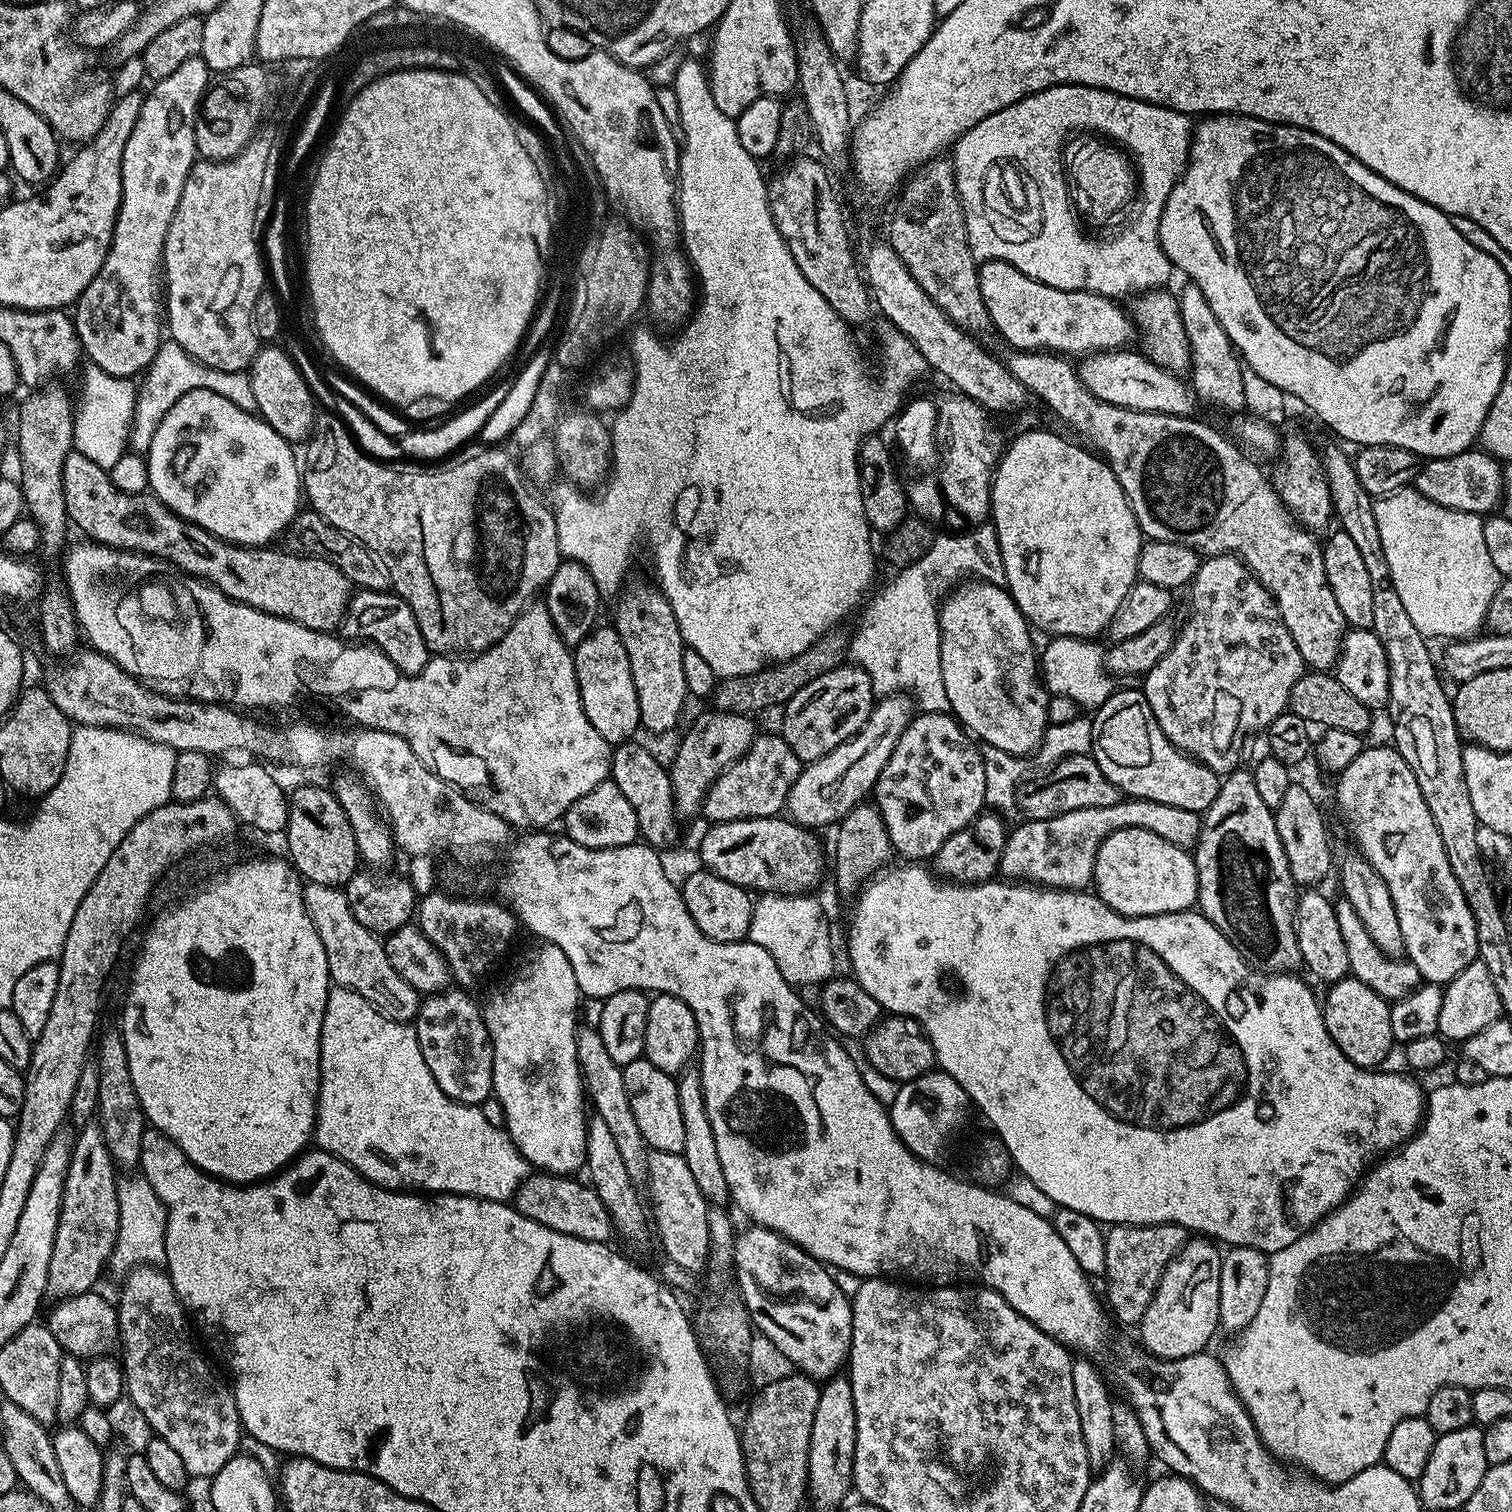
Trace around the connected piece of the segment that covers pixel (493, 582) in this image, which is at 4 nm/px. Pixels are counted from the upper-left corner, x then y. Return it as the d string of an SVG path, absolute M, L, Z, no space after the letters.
M321 411L312 426L312 434L306 441L304 456L302 452L302 492L310 503L311 511L316 512L330 526L342 530L348 536L353 536L359 544L364 544L372 551L373 556L384 565L392 579L391 591L400 596L410 606L414 618L418 622L418 630L422 630L422 638L426 642L429 653L432 654L475 654L485 652L494 646L514 626L520 613L533 603L532 596L543 593L548 587L550 578L554 578L554 570L562 562L558 530L556 529L556 514L535 496L533 485L524 474L523 467L507 452L504 446L485 446L480 442L472 442L460 448L454 458L445 459L435 466L420 466L417 472L399 472L396 468L387 468L376 460L371 460L366 453L360 452L358 445L352 441L350 433L344 429L344 424L336 416Z

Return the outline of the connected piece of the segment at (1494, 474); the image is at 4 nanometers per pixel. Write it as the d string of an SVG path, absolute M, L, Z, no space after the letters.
M1469 450L1421 463L1414 487L1426 498L1430 498L1430 502L1438 502L1438 506L1446 506L1450 510L1490 514L1502 504L1504 468L1495 456L1490 456L1483 450Z

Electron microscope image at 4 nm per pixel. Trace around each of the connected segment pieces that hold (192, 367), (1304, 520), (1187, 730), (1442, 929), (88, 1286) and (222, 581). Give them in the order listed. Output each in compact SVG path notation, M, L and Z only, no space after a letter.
M170 338L161 341L159 350L154 356L151 366L146 369L137 385L135 412L131 424L129 447L139 454L146 454L150 442L153 441L154 430L161 424L164 417L174 403L190 390L212 390L216 394L229 399L234 406L239 406L247 412L256 412L257 403L254 388L250 384L248 373L236 371L220 371L206 367L182 350L182 346Z
M1285 435L1276 462L1276 469L1270 472L1272 487L1280 495L1280 501L1288 507L1288 512L1296 519L1296 523L1309 530L1324 528L1328 523L1331 525L1334 520L1332 499L1320 466L1317 445L1312 445L1304 436Z
M1225 554L1201 559L1200 568L1196 572L1196 577L1192 579L1187 592L1188 621L1184 625L1182 623L1179 625L1176 641L1172 643L1168 653L1143 677L1142 691L1146 702L1150 702L1150 710L1154 710L1154 718L1158 722L1162 734L1166 734L1166 738L1170 738L1170 742L1175 748L1185 752L1188 756L1193 756L1195 760L1200 760L1206 767L1214 769L1218 774L1227 774L1237 767L1236 759L1240 756L1240 724L1267 726L1270 722L1274 722L1274 718L1282 715L1288 707L1288 699L1294 684L1306 672L1306 665L1302 654L1298 654L1298 646L1294 646L1294 638L1290 638L1290 630L1286 630L1286 622L1282 622L1282 614L1278 610L1276 599L1256 581L1255 576L1249 573L1239 556Z
M1365 747L1364 751L1356 755L1354 762L1350 762L1350 766L1342 769L1337 779L1340 781L1336 784L1336 804L1340 807L1340 812L1344 815L1344 820L1348 823L1353 838L1356 839L1355 847L1370 862L1370 866L1374 866L1374 870L1378 870L1378 874L1382 874L1386 886L1390 886L1390 898L1394 898L1394 910L1398 910L1398 922L1402 925L1406 959L1416 967L1421 981L1446 986L1451 980L1458 978L1458 974L1462 974L1462 970L1466 970L1466 966L1470 966L1470 962L1477 960L1478 926L1474 926L1474 914L1470 912L1466 894L1462 894L1462 886L1458 886L1458 878L1454 878L1454 870L1450 870L1450 862L1446 858L1446 846L1442 846L1442 838L1438 835L1438 826L1434 826L1434 818L1430 814L1430 809L1426 807L1426 798L1422 798L1422 790L1418 790L1418 778L1414 778L1414 770L1410 770L1410 766L1402 758L1402 754L1396 752L1395 747L1387 747Z
M99 1123L87 1124L72 1141L72 1161L64 1183L62 1210L58 1214L58 1234L54 1234L54 1250L50 1254L46 1293L49 1301L59 1302L93 1291L105 1275L120 1229L117 1183L118 1169L110 1150L106 1150L106 1138Z
M75 450L69 453L62 466L62 490L65 494L68 520L75 526L77 524L88 535L85 537L89 541L104 544L108 548L119 548L165 560L184 575L194 576L205 584L214 585L218 590L222 590L222 594L226 594L240 604L250 606L254 610L262 610L266 614L274 614L278 618L293 620L315 632L332 634L341 627L344 613L348 611L348 601L354 595L354 586L346 578L346 574L338 570L338 566L322 558L298 556L287 550L275 552L275 547L272 546L245 548L240 544L227 544L217 536L211 536L206 530L174 514L162 501L151 494L124 493L112 484L108 470L95 465Z

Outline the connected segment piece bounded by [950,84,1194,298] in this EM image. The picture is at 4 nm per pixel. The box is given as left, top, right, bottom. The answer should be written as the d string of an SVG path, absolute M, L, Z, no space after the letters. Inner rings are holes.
M1059 84L1059 85L1058 85L1058 86L1054 86L1054 87L1053 87L1053 88L1047 88L1047 89L1046 89L1046 90L1042 90L1042 91L1041 91L1041 92L1035 92L1035 93L1034 93L1034 94L1030 94L1030 95L1029 95L1029 96L1027 96L1027 97L1026 97L1026 98L1022 98L1022 99L1021 99L1021 100L1019 100L1019 101L1018 101L1018 102L1014 102L1014 106L1006 106L1006 110L998 110L998 114L990 114L990 115L989 115L989 116L987 116L987 117L986 117L986 118L982 118L982 122L978 122L978 126L974 126L974 127L973 127L973 128L972 128L972 129L970 129L970 130L969 130L969 131L968 131L968 133L966 133L966 134L965 134L965 136L962 136L962 137L960 137L960 139L959 139L959 140L957 140L957 141L956 141L956 143L955 143L955 145L954 145L954 147L953 147L953 148L952 148L952 149L951 149L951 152L950 152L950 159L951 159L951 162L952 162L952 169L953 169L953 170L954 170L954 182L955 182L955 183L956 183L956 189L957 189L957 190L958 190L958 198L959 198L959 199L960 199L960 205L961 205L961 206L962 206L962 210L963 210L963 211L964 211L964 221L965 221L965 222L966 222L966 234L967 234L967 235L968 235L968 245L969 245L969 246L971 246L971 248L973 248L973 250L978 250L978 252L979 252L979 255L980 255L980 256L981 256L981 257L984 257L984 258L991 258L991 259L993 259L993 260L1008 260L1008 261L1010 261L1010 263L1012 263L1012 264L1013 264L1013 266L1014 266L1014 267L1016 267L1016 268L1017 268L1017 269L1018 269L1018 270L1022 270L1022 274L1026 274L1026 275L1027 275L1027 276L1029 276L1029 277L1030 277L1030 278L1034 278L1034 279L1035 279L1035 280L1037 280L1037 281L1038 281L1038 282L1042 282L1042 283L1043 283L1043 284L1045 284L1045 285L1046 285L1046 286L1054 286L1054 290L1062 290L1062 291L1063 291L1063 292L1097 292L1097 294L1098 294L1098 295L1099 295L1099 296L1107 296L1107 297L1109 297L1109 298L1121 298L1121 297L1120 297L1120 296L1124 296L1124 295L1126 295L1126 294L1127 294L1127 292L1132 292L1132 293L1131 293L1131 294L1139 294L1139 293L1142 293L1142 292L1150 292L1150 291L1153 291L1153 290L1160 290L1160 289L1163 289L1163 288L1164 288L1164 287L1165 287L1165 285L1167 285L1167 284L1164 284L1164 283L1166 283L1166 282L1167 282L1167 280L1168 280L1168 279L1170 279L1170 278L1171 278L1171 276L1174 276L1174 269L1173 269L1173 266L1172 266L1172 264L1171 264L1171 263L1170 263L1170 261L1169 261L1169 260L1168 260L1168 259L1167 259L1167 258L1166 258L1166 254L1165 254L1165 253L1164 253L1164 251L1163 251L1163 250L1162 250L1162 246L1161 246L1161 245L1160 245L1160 219L1161 219L1161 218L1162 218L1162 210L1163 210L1163 209L1164 209L1164 207L1165 207L1165 206L1166 206L1166 198L1170 198L1170 190L1174 190L1174 186L1175 186L1175 185L1176 185L1176 182L1177 182L1177 180L1179 180L1179 178L1180 178L1180 175L1182 175L1182 174L1183 174L1183 173L1184 173L1184 168L1185 168L1185 166L1186 166L1186 165L1187 165L1187 164L1188 164L1188 151L1189 151L1189 150L1190 150L1190 146L1191 146L1191 145L1192 145L1192 134L1193 134L1193 131L1194 131L1194 120L1193 120L1193 117L1192 117L1192 116L1191 116L1191 115L1189 115L1189 113L1187 113L1187 112L1179 112L1179 111L1178 111L1178 110L1174 110L1174 109L1173 109L1173 108L1164 108L1164 107L1163 107L1163 106L1161 106L1161 104L1151 104L1151 103L1150 103L1150 102L1146 102L1146 101L1145 101L1145 100L1135 100L1135 99L1134 99L1134 98L1126 98L1126 97L1125 97L1125 96L1123 96L1123 95L1122 95L1122 94L1114 94L1114 93L1113 93L1113 92L1111 92L1111 91L1110 91L1110 90L1102 90L1102 89L1101 89L1101 88L1087 88L1087 87L1086 87L1086 86L1082 86L1082 85L1081 85L1081 84ZM1077 130L1083 130L1083 131L1084 131L1084 132L1085 132L1085 133L1088 133L1088 134L1099 134L1099 135L1100 135L1100 136L1101 136L1101 137L1104 137L1104 138L1107 138L1107 139L1108 139L1108 140L1109 140L1109 141L1112 141L1112 142L1115 142L1115 143L1116 143L1116 144L1117 144L1117 145L1120 145L1120 146L1123 146L1123 147L1124 147L1124 148L1125 148L1125 149L1127 149L1127 151L1128 151L1128 152L1129 152L1129 153L1130 153L1130 156L1131 156L1131 159L1132 159L1132 160L1133 160L1133 161L1134 161L1134 167L1135 167L1135 169L1136 169L1136 171L1137 171L1137 173L1138 173L1138 207L1137 207L1137 208L1136 208L1136 209L1135 209L1135 212L1136 212L1136 211L1137 211L1137 212L1136 212L1136 217L1134 217L1134 218L1133 218L1133 220L1132 220L1132 225L1130 225L1130 224L1131 224L1131 220L1130 220L1130 223L1129 223L1129 224L1128 224L1128 225L1127 225L1127 226L1124 226L1124 227L1121 227L1121 228L1120 228L1120 229L1119 229L1119 231L1117 231L1117 232L1120 232L1120 231L1121 231L1121 232L1120 232L1120 233L1118 233L1118 234L1117 234L1117 236L1112 236L1112 237L1110 237L1110 238L1109 238L1109 240L1095 240L1095 238L1094 238L1094 237L1092 237L1092 236L1087 236L1087 234L1086 234L1086 233L1084 233L1084 232L1083 232L1083 230L1082 230L1082 229L1080 229L1080 224L1081 224L1081 221L1080 221L1080 220L1079 220L1079 219L1078 219L1078 216L1077 216L1077 213L1076 213L1076 212L1075 212L1075 211L1074 211L1074 205L1073 205L1073 202L1072 202L1072 198L1071 198L1071 195L1070 195L1070 189L1069 189L1069 186L1068 186L1068 181L1067 181L1067 179L1066 179L1066 165L1065 165L1065 162L1064 162L1064 158L1063 158L1063 155L1062 155L1062 153L1063 153L1063 152L1064 152L1064 151L1065 151L1065 148L1066 148L1066 137L1067 137L1067 136L1068 136L1068 135L1069 135L1069 134L1072 134L1072 133L1075 133L1075 132L1076 132L1076 131L1077 131ZM1005 162L1011 162L1011 163L1013 163L1013 164L1015 164L1015 165L1017 165L1017 166L1019 166L1019 167L1020 167L1020 168L1021 168L1021 169L1024 169L1024 170L1026 170L1026 172L1027 172L1027 175L1028 175L1028 176L1029 176L1029 177L1031 177L1031 179L1032 179L1032 180L1033 180L1033 181L1034 181L1034 187L1035 187L1035 189L1036 189L1036 191L1037 191L1037 192L1039 192L1039 194L1040 194L1040 197L1041 197L1041 198L1042 198L1042 206L1041 206L1041 207L1040 207L1040 230L1039 230L1039 232L1037 232L1037 233L1036 233L1036 235L1035 235L1035 236L1032 236L1032 237L1031 237L1031 238L1030 238L1030 239L1028 239L1028 240L1027 240L1027 241L1026 241L1026 242L1018 242L1018 243L1017 243L1017 244L1015 244L1015 242L1014 242L1014 241L1012 241L1012 239L1011 239L1011 238L1005 238L1005 237L1003 237L1003 236L1001 236L1001 235L1000 235L1000 233L999 233L999 232L995 232L995 230L994 230L994 229L993 229L993 228L992 228L992 227L991 227L991 226L990 226L990 222L989 222L989 221L988 221L988 216L987 216L987 214L985 214L985 213L984 213L984 183L985 183L985 182L986 182L986 174L987 174L987 173L988 173L988 171L990 171L990 170L991 170L991 168L993 168L993 167L994 167L994 166L995 166L995 164L1003 164L1003 163L1005 163Z

